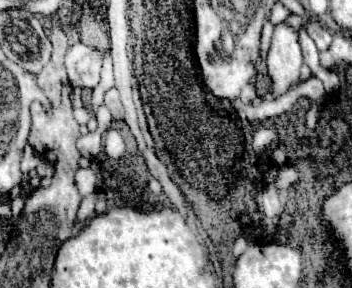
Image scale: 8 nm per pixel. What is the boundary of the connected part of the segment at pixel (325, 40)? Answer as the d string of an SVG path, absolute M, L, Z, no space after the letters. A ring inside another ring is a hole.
M307 22L307 28L305 30L313 38L313 42L317 44L319 50L327 50L331 46L333 36L331 36L329 30L325 30L323 26L319 26L319 22Z

